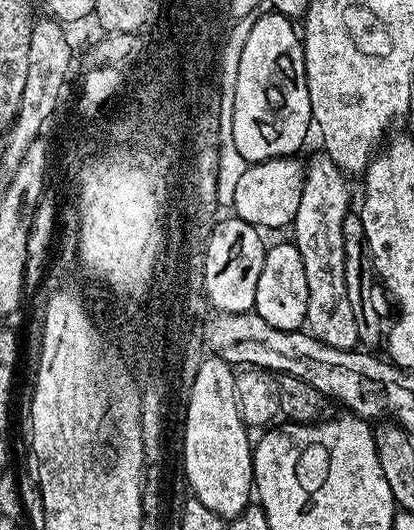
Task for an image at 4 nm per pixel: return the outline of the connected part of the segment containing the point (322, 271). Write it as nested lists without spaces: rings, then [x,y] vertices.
[[[318,154],[305,164],[303,189],[301,190],[301,206],[297,206],[297,214],[293,221],[295,237],[293,243],[301,254],[301,262],[305,262],[305,282],[309,286],[309,302],[307,303],[306,327],[311,335],[317,337],[322,344],[334,348],[354,349],[360,343],[357,330],[355,307],[349,298],[347,279],[345,278],[345,250],[343,249],[343,223],[349,215],[347,208],[351,204],[351,192],[347,189],[348,177],[343,169],[338,168],[326,154]]]

